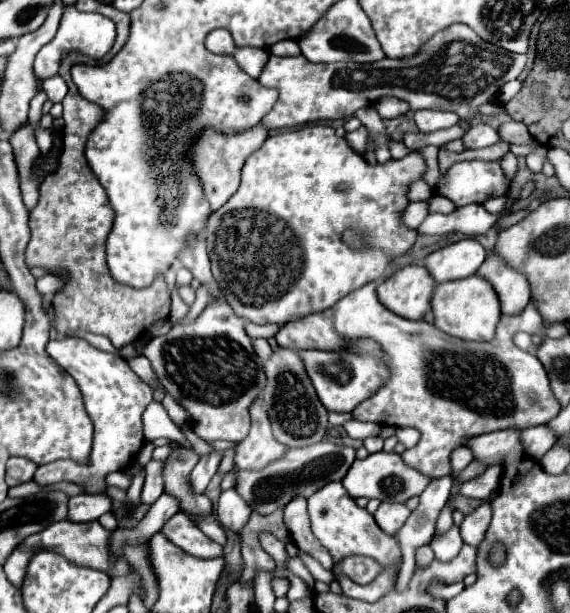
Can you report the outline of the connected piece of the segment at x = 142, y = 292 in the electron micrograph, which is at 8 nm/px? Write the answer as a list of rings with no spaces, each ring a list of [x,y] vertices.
[[[59,67],[59,75],[69,85],[69,93],[63,99],[63,153],[59,169],[45,177],[39,187],[39,203],[31,211],[31,241],[25,251],[29,267],[65,267],[69,277],[61,293],[55,295],[55,329],[59,335],[67,331],[89,331],[105,335],[115,349],[137,341],[149,331],[149,327],[169,317],[169,291],[163,279],[155,285],[135,289],[119,285],[111,275],[106,261],[106,240],[113,225],[113,207],[105,197],[103,185],[97,181],[83,155],[85,141],[93,131],[93,125],[103,119],[103,109],[83,99],[71,81],[69,67]]]

